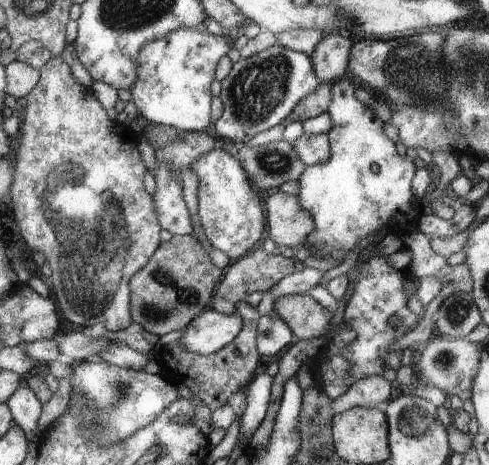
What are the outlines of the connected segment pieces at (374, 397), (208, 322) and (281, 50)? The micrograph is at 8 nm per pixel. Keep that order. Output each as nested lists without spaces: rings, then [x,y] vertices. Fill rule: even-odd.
[[[372,375],[357,380],[341,397],[333,399],[331,407],[336,413],[352,407],[366,407],[376,409],[383,407],[392,396],[391,382]]]
[[[211,308],[186,326],[178,342],[187,351],[208,356],[229,345],[243,328],[244,319],[240,314],[222,314]]]
[[[280,45],[234,62],[230,74],[222,81],[220,98],[224,105],[222,116],[214,123],[216,134],[237,147],[246,145],[256,134],[286,121],[298,102],[308,97],[321,84],[313,60],[307,54]]]

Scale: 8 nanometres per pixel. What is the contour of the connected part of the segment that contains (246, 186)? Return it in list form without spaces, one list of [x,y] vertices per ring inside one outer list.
[[[223,149],[201,154],[190,166],[198,176],[198,216],[214,249],[220,249],[232,260],[242,258],[262,240],[266,228],[262,204],[238,159]]]

